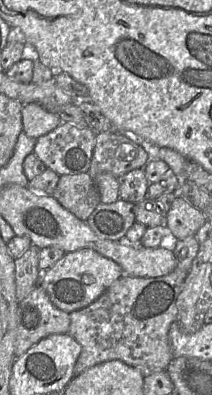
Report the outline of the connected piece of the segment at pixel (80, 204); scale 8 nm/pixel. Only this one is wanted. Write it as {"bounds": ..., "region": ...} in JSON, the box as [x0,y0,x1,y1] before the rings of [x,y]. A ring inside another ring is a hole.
{"bounds":[52,172,101,221],"region":[[[87,172],[61,175],[52,196],[82,221],[101,203],[97,186]]]}

